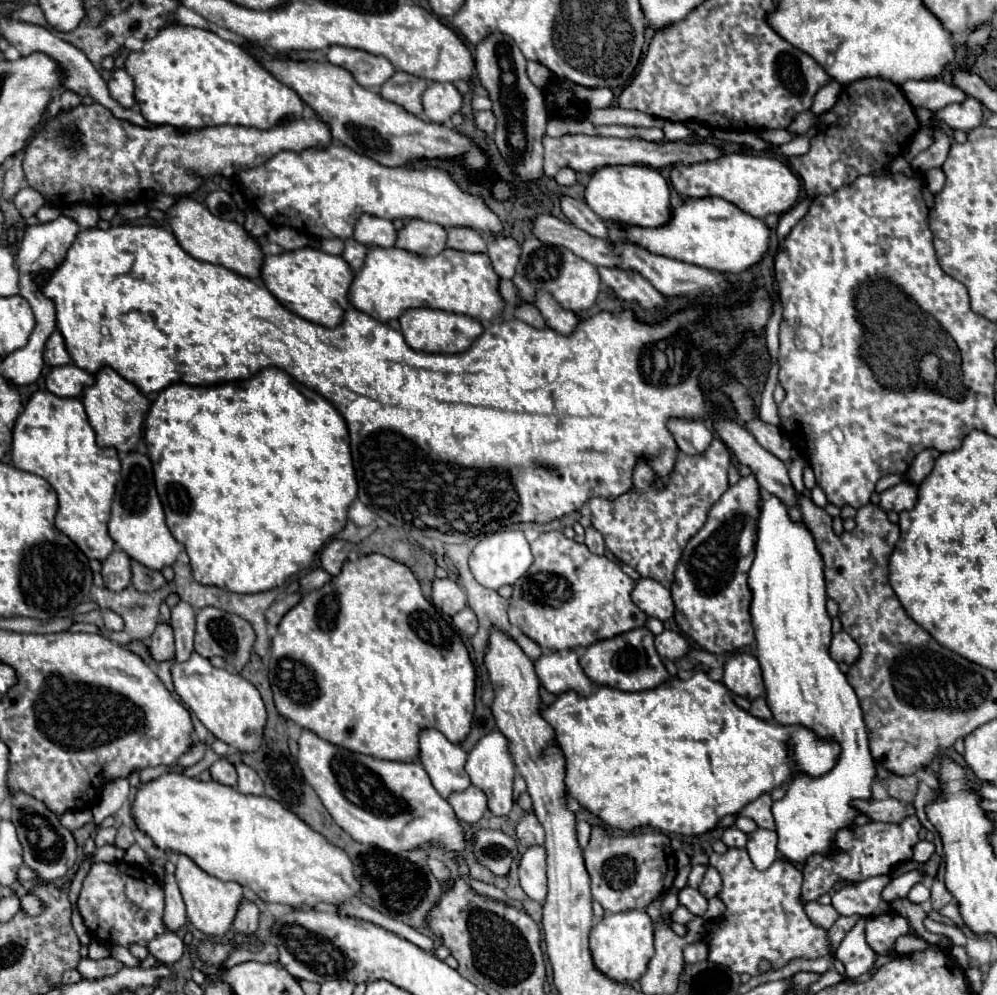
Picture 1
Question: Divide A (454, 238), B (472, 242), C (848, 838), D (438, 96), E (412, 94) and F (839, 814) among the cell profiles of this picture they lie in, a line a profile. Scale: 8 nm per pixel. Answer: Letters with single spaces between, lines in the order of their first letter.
A B
C
D
E
F

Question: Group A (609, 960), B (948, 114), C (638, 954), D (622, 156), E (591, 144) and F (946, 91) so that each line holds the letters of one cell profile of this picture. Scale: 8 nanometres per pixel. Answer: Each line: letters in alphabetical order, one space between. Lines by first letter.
A C
B
D E
F

